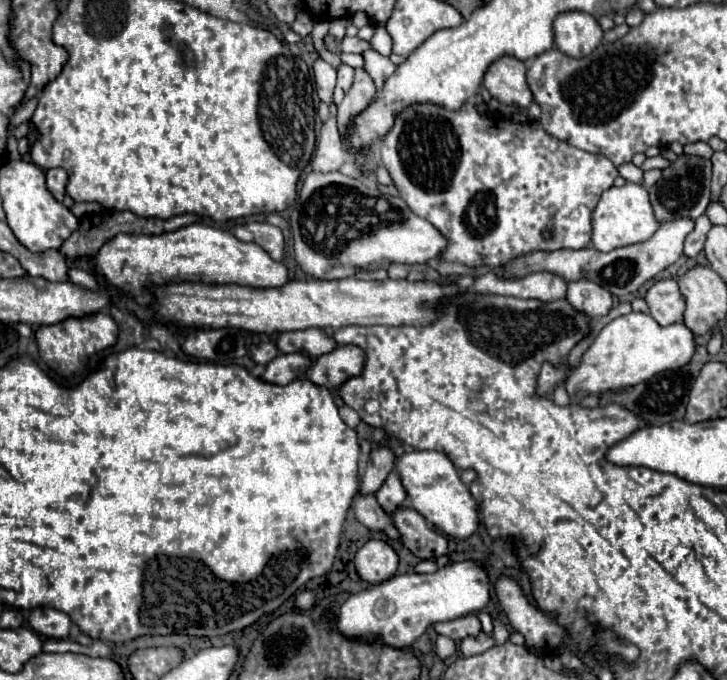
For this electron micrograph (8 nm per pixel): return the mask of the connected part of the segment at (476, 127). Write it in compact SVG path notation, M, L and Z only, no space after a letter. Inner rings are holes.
M419 104L403 112L393 130L381 140L381 160L407 206L447 238L441 260L465 264L467 268L503 266L503 262L511 262L519 254L531 254L531 250L589 248L591 214L599 196L617 178L617 168L607 156L591 154L553 138L539 122L515 124L511 120L483 118L473 104L465 104L459 112L431 104ZM545 228L555 230L553 240L543 240L541 232Z

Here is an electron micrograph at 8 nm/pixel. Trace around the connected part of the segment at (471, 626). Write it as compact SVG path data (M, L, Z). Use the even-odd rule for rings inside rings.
M467 614L467 616L461 616L461 618L449 620L449 622L435 624L435 632L443 634L443 636L449 636L455 642L461 642L467 636L479 634L481 632L481 622L475 614Z

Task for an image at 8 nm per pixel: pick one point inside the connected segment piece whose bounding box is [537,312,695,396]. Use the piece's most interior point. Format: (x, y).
(633, 348)

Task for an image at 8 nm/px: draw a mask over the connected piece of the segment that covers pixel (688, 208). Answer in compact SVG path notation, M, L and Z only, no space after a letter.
M679 156L677 160L673 160L673 188L671 188L671 178L663 176L649 190L649 198L657 220L667 222L683 216L699 218L709 206L709 184L711 184L711 160L699 156Z

